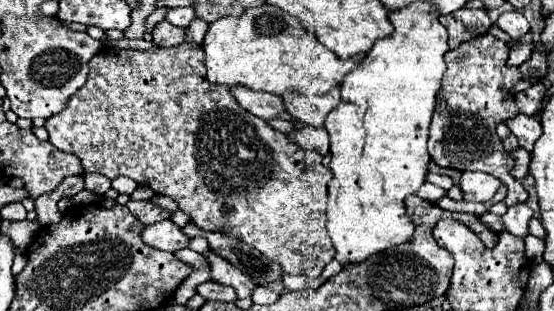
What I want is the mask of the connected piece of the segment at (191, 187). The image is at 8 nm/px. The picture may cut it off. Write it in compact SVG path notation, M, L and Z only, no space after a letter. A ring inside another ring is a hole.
M179 44L175 48L157 48L151 52L103 48L89 60L89 76L87 76L85 86L81 86L81 90L77 90L77 94L73 94L73 98L67 102L67 106L65 106L65 110L61 110L61 114L55 114L53 118L49 118L45 122L45 128L49 132L49 142L63 152L73 152L75 156L79 156L85 172L99 172L99 174L105 174L109 180L113 180L117 176L129 176L137 184L151 188L155 194L165 194L169 198L173 198L177 202L179 210L183 210L201 230L213 230L213 232L231 230L233 238L257 248L267 258L279 262L285 274L303 274L307 278L317 278L323 272L325 264L329 264L335 258L333 242L329 242L329 234L325 230L327 182L331 180L333 174L329 168L325 168L321 164L323 156L317 150L299 148L283 132L273 130L265 120L261 120L245 110L241 114L241 106L229 94L229 88L213 86L205 78L205 52L201 50L201 46Z

